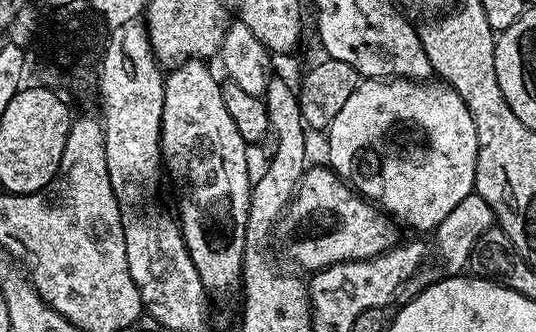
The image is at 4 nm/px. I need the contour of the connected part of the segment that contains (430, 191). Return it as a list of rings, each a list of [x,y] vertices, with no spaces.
[[[407,79],[361,80],[360,86],[354,91],[354,95],[350,95],[350,99],[346,99],[342,111],[338,111],[338,115],[334,115],[334,123],[326,131],[326,137],[328,137],[327,164],[340,176],[344,184],[351,185],[359,196],[363,197],[365,201],[371,201],[377,209],[387,213],[393,222],[399,223],[401,226],[403,226],[402,224],[409,225],[412,229],[435,231],[442,223],[442,219],[446,219],[446,215],[450,215],[450,211],[454,211],[454,207],[458,207],[458,203],[462,203],[462,199],[466,199],[466,195],[473,193],[476,188],[478,131],[474,131],[474,119],[466,107],[462,95],[454,92],[451,85],[447,83],[428,84],[432,83],[409,81]]]

